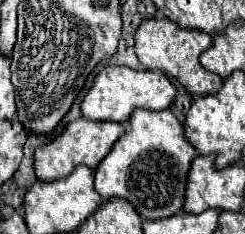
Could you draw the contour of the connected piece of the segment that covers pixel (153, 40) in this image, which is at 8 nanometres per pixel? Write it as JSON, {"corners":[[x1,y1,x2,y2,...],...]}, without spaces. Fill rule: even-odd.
{"corners":[[150,18,150,20,144,20,136,28,134,40,136,40,134,50,136,50,136,56,138,56,138,60,140,60,142,66,146,66,146,68,158,68,164,74,176,78,178,84,182,84,194,98,220,90,222,78,216,76,216,74,212,74,212,72,206,72,202,68,200,60,198,60,198,56,212,46,212,36,210,34,200,32,200,30,180,28,178,24,174,24,168,18]]}

